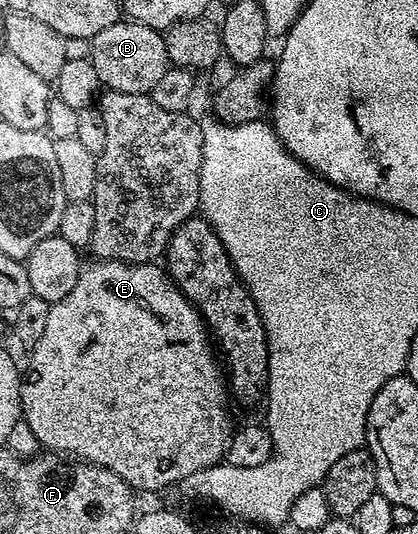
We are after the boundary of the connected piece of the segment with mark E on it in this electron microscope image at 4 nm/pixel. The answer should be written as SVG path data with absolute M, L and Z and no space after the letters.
M101 260L92 264L96 265L90 266L89 269L88 266L81 268L78 283L74 283L74 291L70 291L66 299L51 302L50 319L46 319L42 339L38 339L38 343L31 346L32 374L29 377L27 375L20 387L23 424L28 424L29 431L48 448L45 450L55 451L60 455L73 453L76 456L73 458L83 459L93 465L101 465L102 468L117 473L127 485L131 485L136 491L164 489L172 484L175 486L184 481L186 475L194 475L194 471L221 464L230 436L228 413L224 410L226 381L222 376L221 366L214 356L214 349L210 344L210 333L199 309L177 289L176 282L161 266L159 269L159 264L127 265L125 261Z

